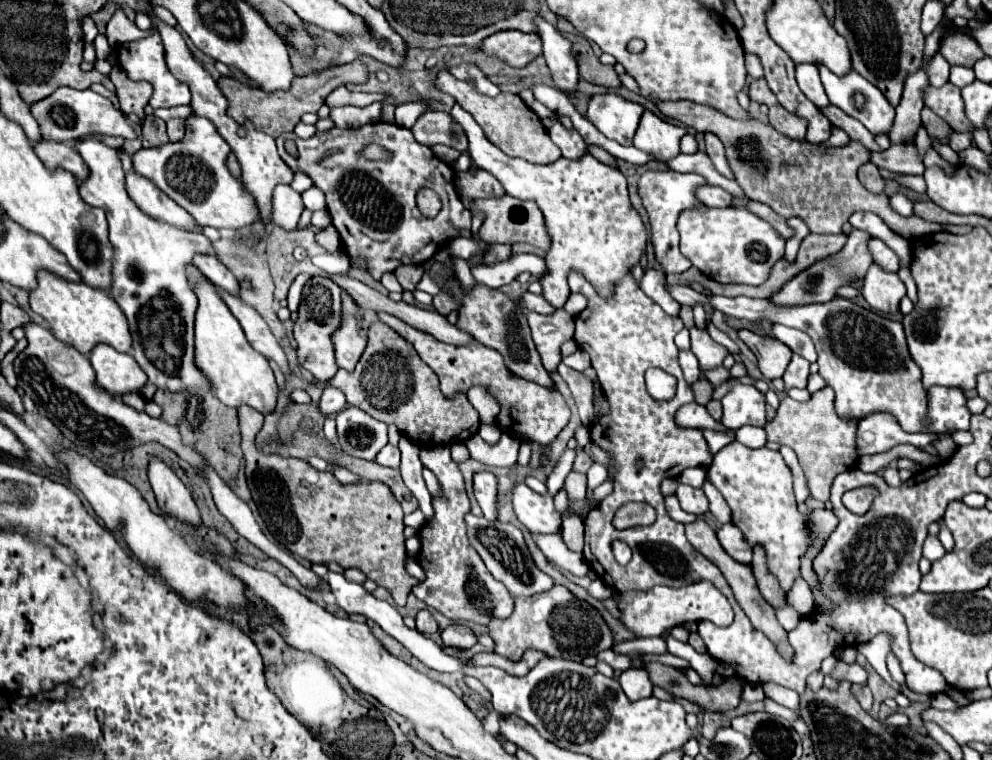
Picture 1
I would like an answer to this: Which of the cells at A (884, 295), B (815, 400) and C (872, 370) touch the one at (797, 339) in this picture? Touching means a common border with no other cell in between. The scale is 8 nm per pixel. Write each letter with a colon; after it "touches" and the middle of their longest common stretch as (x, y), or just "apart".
A: apart
B: apart
C: touches (805, 333)

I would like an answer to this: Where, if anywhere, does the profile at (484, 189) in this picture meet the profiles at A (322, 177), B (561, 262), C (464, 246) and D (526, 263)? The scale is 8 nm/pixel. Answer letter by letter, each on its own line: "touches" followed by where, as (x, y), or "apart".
A: touches (455, 188)
B: touches (495, 177)
C: apart
D: apart

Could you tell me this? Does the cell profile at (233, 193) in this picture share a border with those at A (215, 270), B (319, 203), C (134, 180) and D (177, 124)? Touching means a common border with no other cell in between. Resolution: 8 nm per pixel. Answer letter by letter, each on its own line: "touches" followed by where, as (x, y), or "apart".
A: apart
B: apart
C: touches (169, 197)
D: touches (183, 136)

